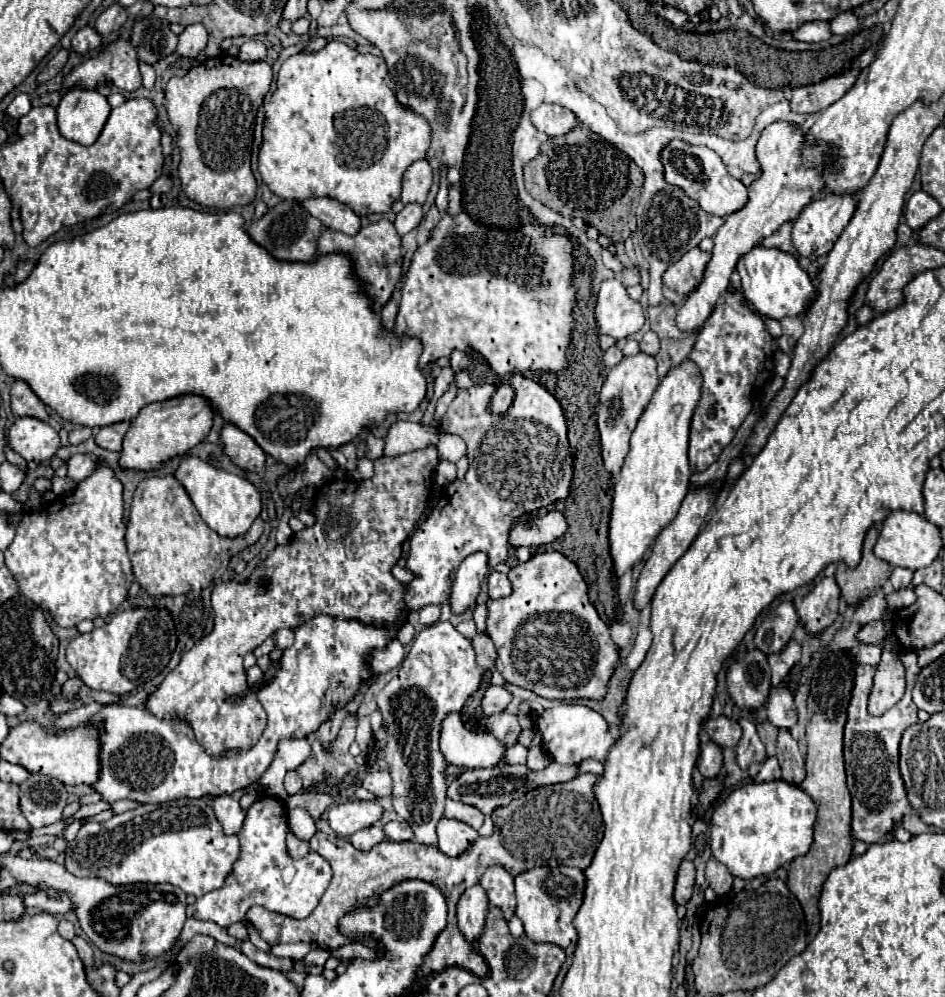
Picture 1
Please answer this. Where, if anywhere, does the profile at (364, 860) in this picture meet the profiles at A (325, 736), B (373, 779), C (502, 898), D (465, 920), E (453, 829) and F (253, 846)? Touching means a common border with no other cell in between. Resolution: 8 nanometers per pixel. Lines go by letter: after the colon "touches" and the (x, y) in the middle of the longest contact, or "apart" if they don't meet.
A: apart
B: apart
C: touches (497, 865)
D: touches (456, 917)
E: touches (459, 854)
F: touches (313, 908)

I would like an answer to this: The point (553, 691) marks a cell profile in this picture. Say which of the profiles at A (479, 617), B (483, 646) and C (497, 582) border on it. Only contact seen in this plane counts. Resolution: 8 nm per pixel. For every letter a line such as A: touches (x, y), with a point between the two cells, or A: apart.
A: touches (487, 615)
B: touches (494, 647)
C: touches (507, 594)

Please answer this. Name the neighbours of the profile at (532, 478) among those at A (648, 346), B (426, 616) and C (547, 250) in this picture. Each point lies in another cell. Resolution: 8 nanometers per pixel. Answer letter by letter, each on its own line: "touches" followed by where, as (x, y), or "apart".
A: apart
B: touches (429, 604)
C: touches (514, 373)

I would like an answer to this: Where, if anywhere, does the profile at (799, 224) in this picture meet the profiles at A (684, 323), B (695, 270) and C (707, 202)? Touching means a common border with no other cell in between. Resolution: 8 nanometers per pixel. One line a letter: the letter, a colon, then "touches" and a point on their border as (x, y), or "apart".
A: touches (808, 204)
B: apart
C: apart

